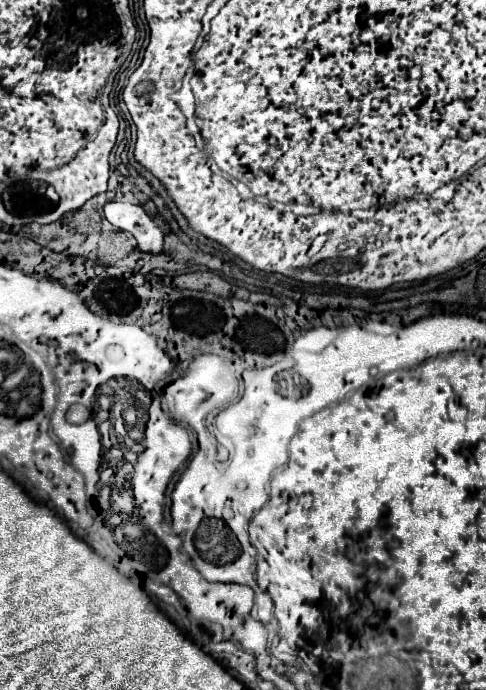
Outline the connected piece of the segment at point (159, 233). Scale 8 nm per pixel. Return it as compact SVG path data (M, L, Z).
M112 201L104 205L104 215L114 227L132 233L140 245L140 251L152 255L160 255L164 251L164 231L152 221L144 207Z

